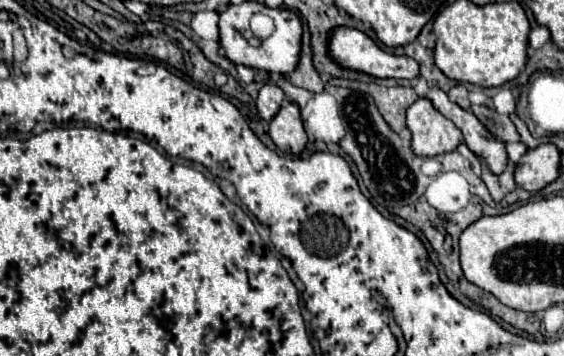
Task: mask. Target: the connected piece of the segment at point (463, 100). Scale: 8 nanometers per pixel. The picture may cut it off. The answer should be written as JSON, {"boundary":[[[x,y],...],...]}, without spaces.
{"boundary":[[[456,85],[456,87],[452,87],[452,89],[448,91],[448,97],[450,97],[454,103],[458,103],[462,109],[470,109],[468,91],[466,91],[464,85]]]}

